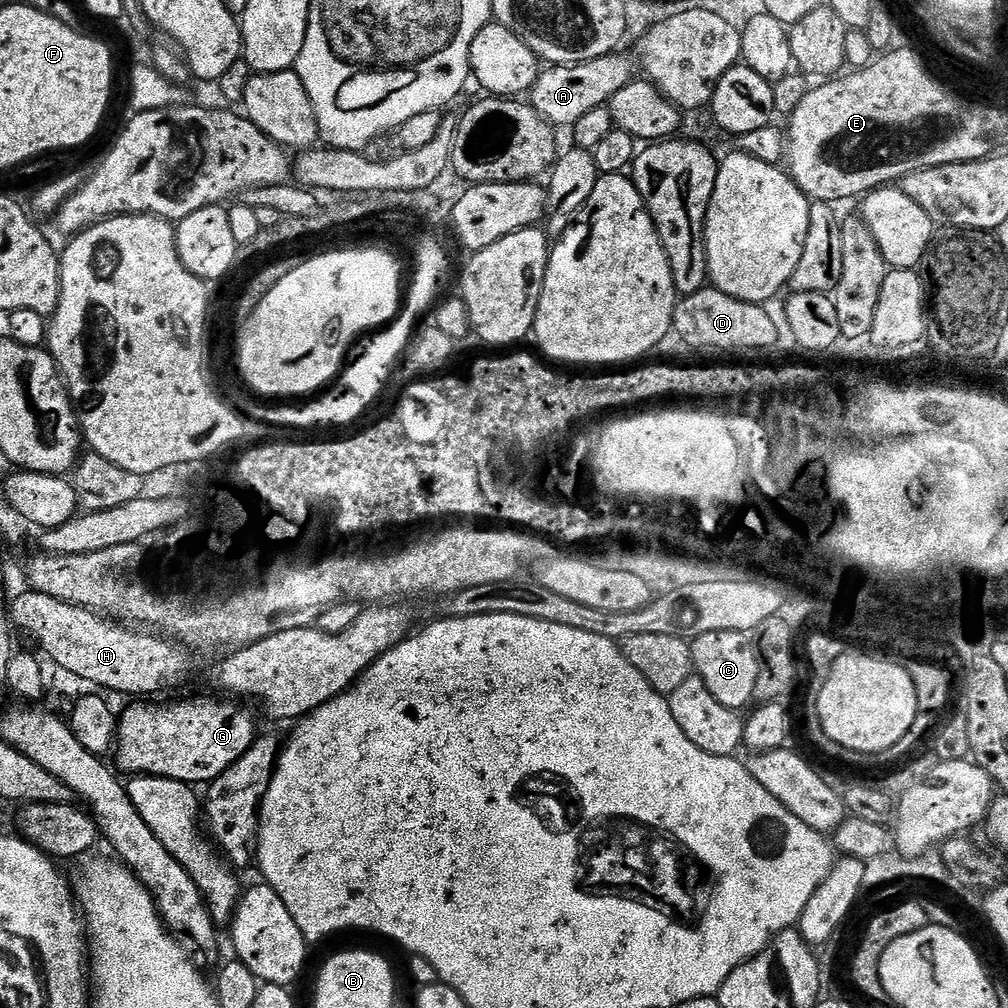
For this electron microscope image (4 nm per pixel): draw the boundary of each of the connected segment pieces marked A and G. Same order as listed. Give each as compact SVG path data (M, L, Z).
M620 55L594 58L581 64L545 67L530 93L532 108L553 126L571 126L578 122L578 118L582 118L582 114L590 114L590 110L605 107L608 100L614 98L614 94L618 94L618 90L622 90L622 86L626 86L634 78L633 61Z
M196 696L173 704L129 703L132 705L118 716L115 767L132 776L176 779L191 786L211 784L246 754L258 735L256 716L247 708L247 703L236 698L220 699L224 700Z

